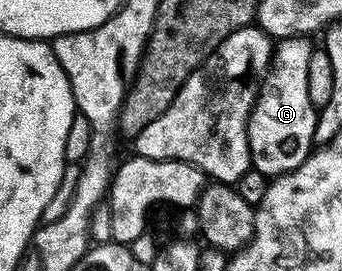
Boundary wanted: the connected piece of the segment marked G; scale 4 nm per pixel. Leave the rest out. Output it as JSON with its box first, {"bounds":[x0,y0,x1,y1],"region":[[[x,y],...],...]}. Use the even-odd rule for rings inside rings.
{"bounds":[246,36,318,176],"region":[[[291,36],[281,39],[273,47],[274,59],[270,62],[270,71],[267,74],[265,71],[258,88],[258,97],[250,110],[250,122],[246,126],[250,161],[253,169],[267,176],[297,171],[314,146],[318,110],[308,96],[308,60],[312,60],[316,46],[306,38],[309,37]]]}

